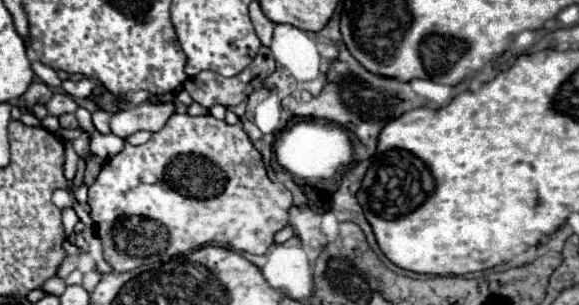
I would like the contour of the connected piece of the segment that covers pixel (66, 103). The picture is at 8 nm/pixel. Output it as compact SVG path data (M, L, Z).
M54 93L52 99L46 103L48 115L54 115L54 117L60 117L64 113L74 113L76 107L78 105L74 103L74 99L70 95L66 95L66 93Z

